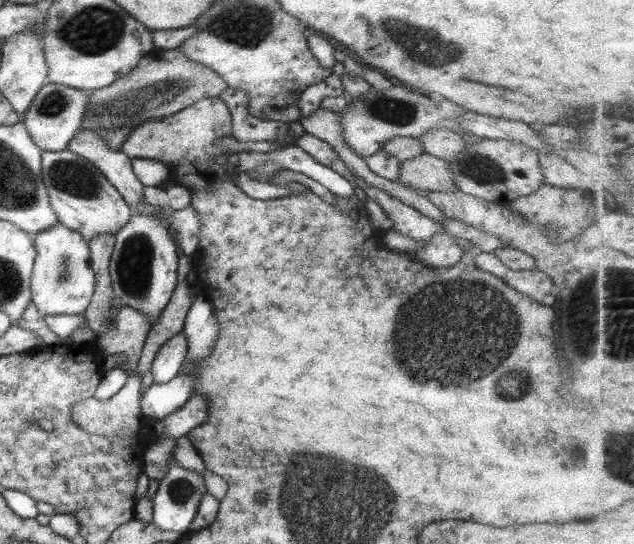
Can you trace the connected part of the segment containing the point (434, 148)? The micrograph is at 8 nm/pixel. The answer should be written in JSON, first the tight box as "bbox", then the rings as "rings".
{"bbox":[416,128,467,163],"rings":[[[431,128],[416,140],[422,143],[421,147],[424,147],[426,154],[441,158],[447,163],[467,147],[459,133],[445,128]]]}

